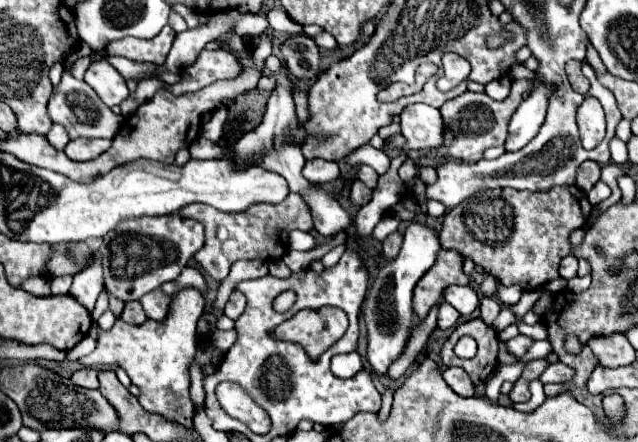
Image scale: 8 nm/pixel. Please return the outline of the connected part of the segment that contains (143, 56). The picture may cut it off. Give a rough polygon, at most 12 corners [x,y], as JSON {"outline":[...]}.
{"outline":[[166,25],[152,39],[124,37],[108,55],[164,63],[176,33]]}

